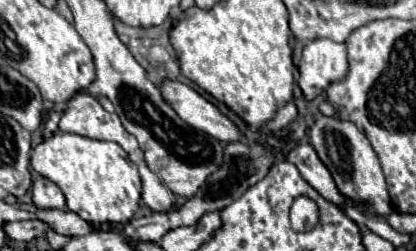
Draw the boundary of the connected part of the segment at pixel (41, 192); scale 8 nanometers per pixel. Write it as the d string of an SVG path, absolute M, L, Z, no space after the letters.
M39 176L33 182L33 204L37 208L65 208L65 196L55 182Z

